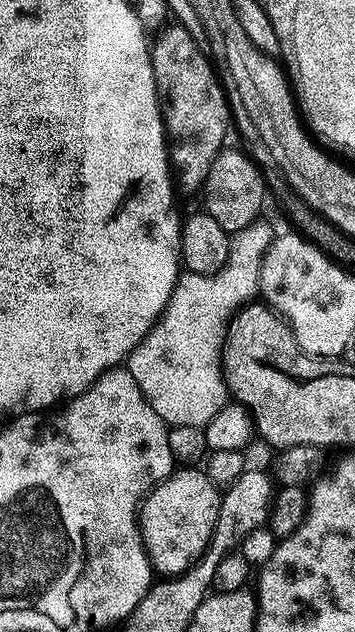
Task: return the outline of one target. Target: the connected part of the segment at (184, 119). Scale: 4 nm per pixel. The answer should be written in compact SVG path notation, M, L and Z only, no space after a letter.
M171 22L168 28L162 28L158 29L158 31L160 30L159 37L156 40L154 37L150 49L155 88L159 92L163 110L163 126L167 133L169 159L178 187L182 191L184 189L187 192L197 192L207 181L207 175L213 162L219 157L219 153L224 151L223 139L227 136L227 120L229 124L232 119L229 96L227 92L223 93L223 88L219 85L219 80L215 77L210 62L207 61L208 53L198 48L197 42L190 36L188 30L178 22Z

